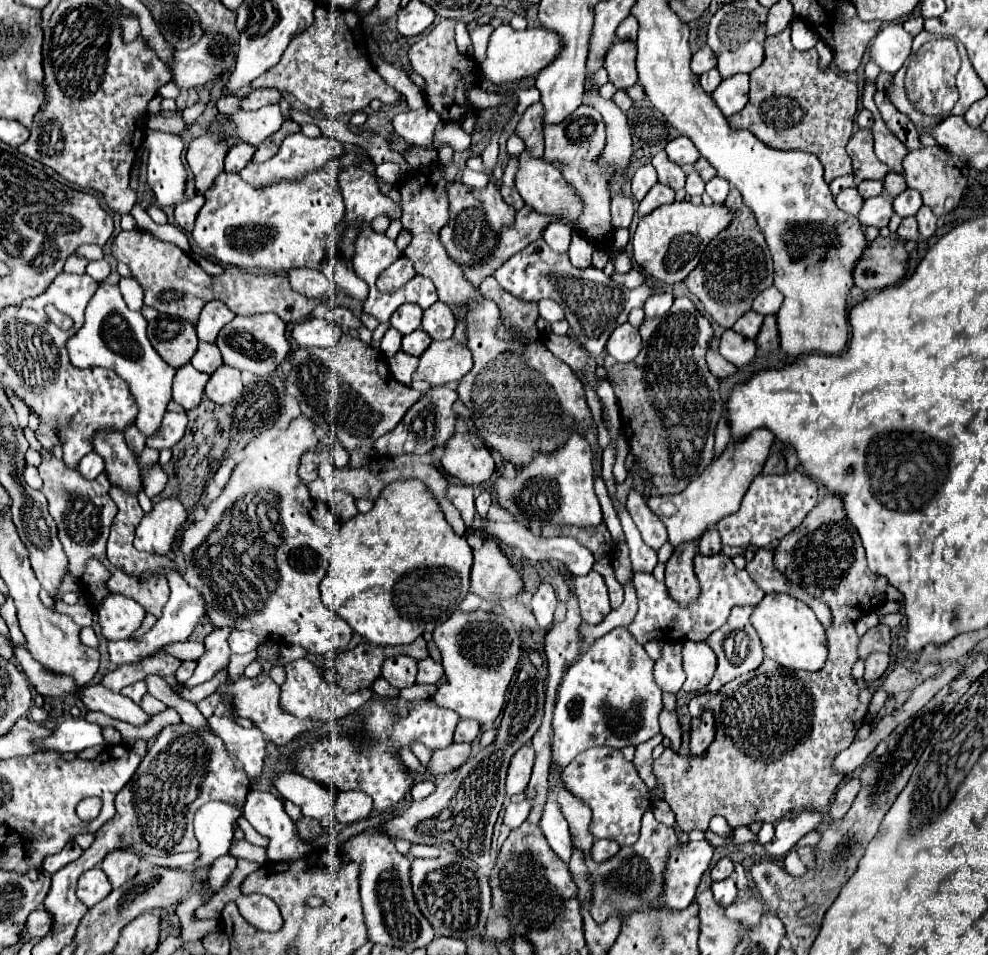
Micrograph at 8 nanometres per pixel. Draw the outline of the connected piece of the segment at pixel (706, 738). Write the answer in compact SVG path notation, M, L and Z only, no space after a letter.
M706 712L706 716L694 718L690 722L690 754L704 756L712 740L714 740L714 718L710 716L710 712Z

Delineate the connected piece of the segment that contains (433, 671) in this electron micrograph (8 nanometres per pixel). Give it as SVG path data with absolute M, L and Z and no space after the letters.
M426 658L426 660L420 660L420 662L418 662L416 684L436 684L442 676L444 676L442 664L434 662L432 658Z

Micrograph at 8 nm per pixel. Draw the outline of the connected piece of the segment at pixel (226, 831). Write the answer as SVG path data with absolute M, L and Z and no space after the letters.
M208 802L194 816L194 832L200 842L200 860L194 862L194 868L212 864L216 858L228 854L232 844L232 824L242 812L224 802Z

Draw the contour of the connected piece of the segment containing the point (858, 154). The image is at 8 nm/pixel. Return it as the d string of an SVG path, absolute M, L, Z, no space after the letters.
M858 130L848 142L848 154L852 158L854 174L858 180L884 180L888 172L888 168L876 158L872 144L870 130Z

